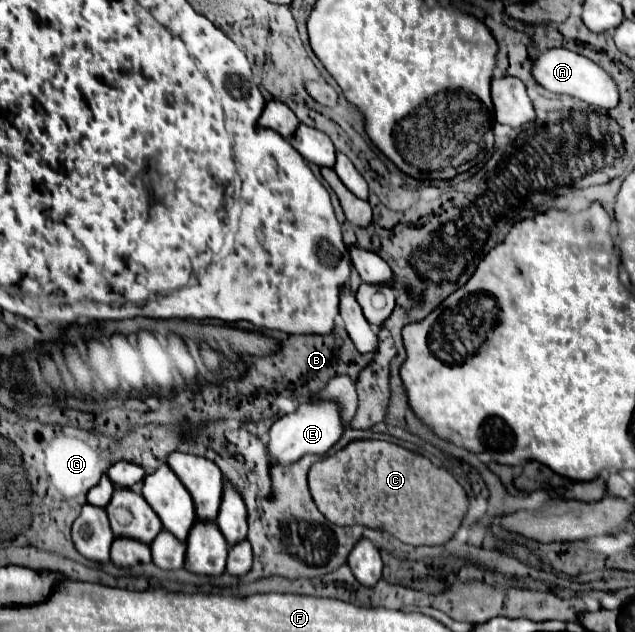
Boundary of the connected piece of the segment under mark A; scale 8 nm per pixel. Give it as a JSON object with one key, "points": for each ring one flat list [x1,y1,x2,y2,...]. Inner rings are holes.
{"points":[[547,49,533,63,533,77,551,93,565,93,589,103,595,109,613,109,619,105,619,89,613,77,601,69,595,61,569,51,569,49]]}

